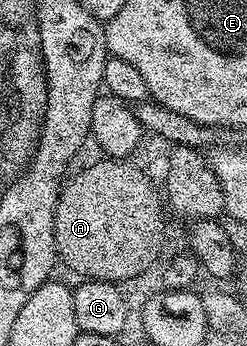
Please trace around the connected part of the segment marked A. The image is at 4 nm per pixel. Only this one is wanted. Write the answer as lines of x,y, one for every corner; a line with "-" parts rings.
120,158
101,161
92,163
63,185
54,217
54,244
61,261
63,258
67,268
79,274
79,279
126,284
129,278
140,277
162,250
166,238
166,222
162,219
164,202
159,187
133,161

